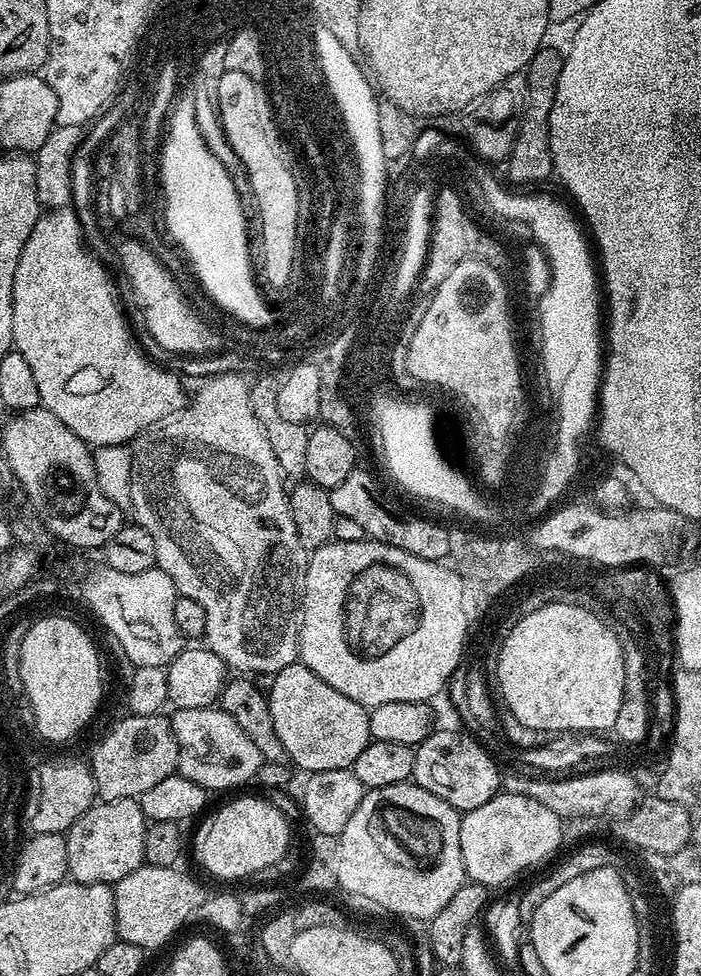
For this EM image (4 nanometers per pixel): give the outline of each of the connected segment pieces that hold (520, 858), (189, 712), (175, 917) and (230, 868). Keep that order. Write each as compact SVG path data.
M506 791L477 809L465 811L460 822L460 845L467 879L489 890L510 883L515 876L550 859L559 850L560 826L562 820L546 806Z
M219 706L200 709L177 708L170 716L172 733L180 753L176 759L179 775L198 782L209 790L236 788L255 777L262 757L258 746Z
M141 866L126 874L126 878L116 881L116 931L119 939L134 942L134 946L142 946L145 950L160 948L191 918L192 912L201 911L205 893L200 893L198 881L180 871L179 867Z
M240 796L222 805L209 820L203 820L195 825L196 836L194 832L190 848L196 851L201 866L220 880L252 878L256 871L278 862L290 847L287 818L256 796Z

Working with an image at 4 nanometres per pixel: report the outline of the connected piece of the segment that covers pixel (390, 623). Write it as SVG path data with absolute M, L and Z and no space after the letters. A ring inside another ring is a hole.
M410 553L402 556L402 564L393 564L389 562L371 562L366 566L360 566L356 574L352 574L350 582L344 586L344 606L350 610L346 624L348 626L360 626L358 632L362 634L366 646L370 648L386 648L390 646L394 638L414 630L424 616L422 612L422 596L420 590L414 582L418 578L408 570L410 562ZM372 636L372 638L370 638ZM380 636L380 638L376 638ZM386 636L386 638L384 638Z

